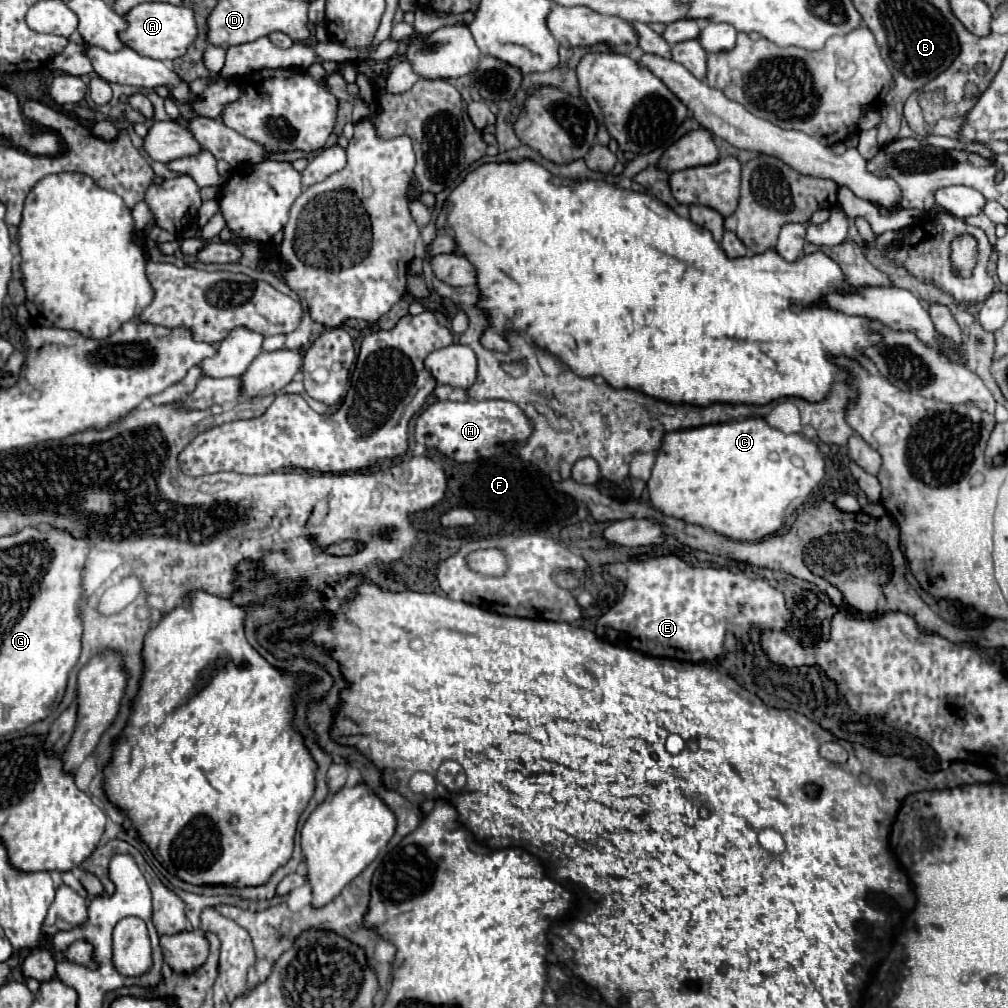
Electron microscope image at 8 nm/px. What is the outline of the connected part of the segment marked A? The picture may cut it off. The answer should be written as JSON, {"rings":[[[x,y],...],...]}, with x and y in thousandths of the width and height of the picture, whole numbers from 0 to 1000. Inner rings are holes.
{"rings":[[[141,3],[141,5],[135,5],[125,15],[125,21],[127,21],[127,29],[121,33],[121,39],[125,41],[125,45],[143,57],[151,57],[159,61],[171,61],[185,55],[187,47],[196,37],[192,11],[183,5]]]}

